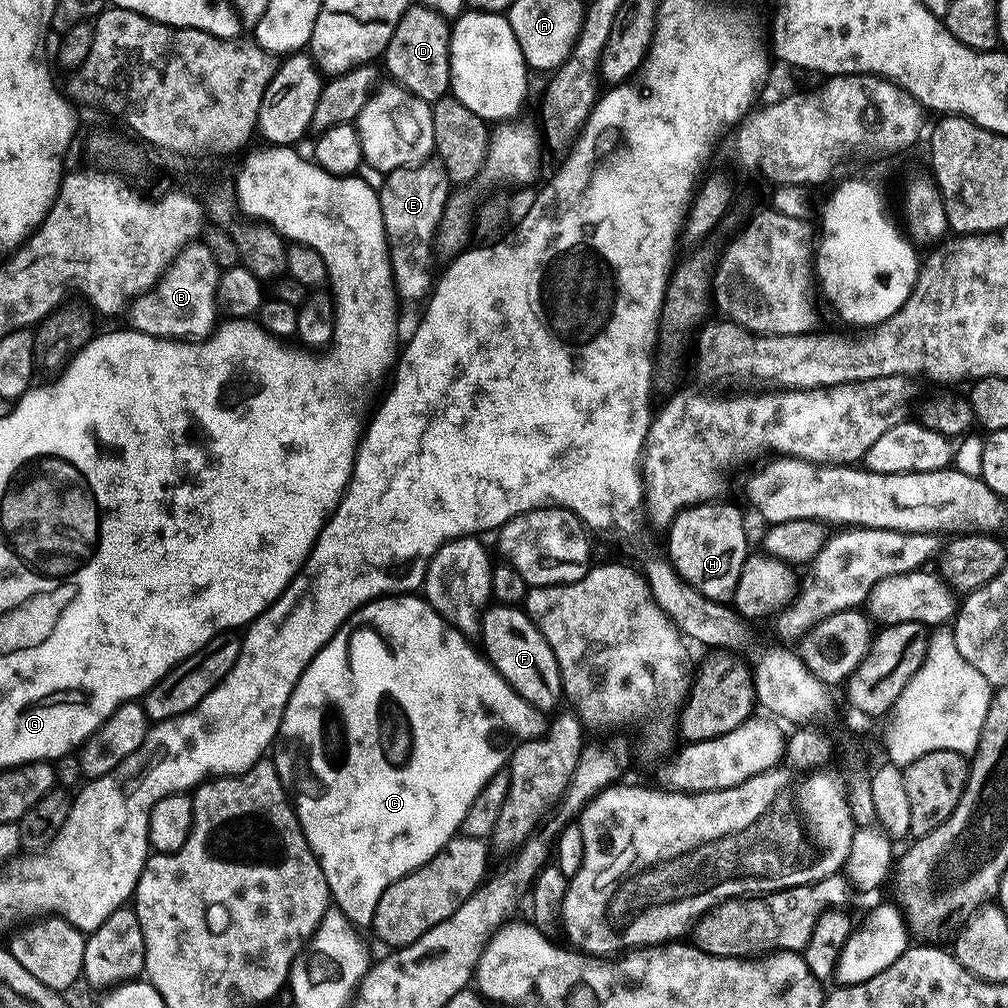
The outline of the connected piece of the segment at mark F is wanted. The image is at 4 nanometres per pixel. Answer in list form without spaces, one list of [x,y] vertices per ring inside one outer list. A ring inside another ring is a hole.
[[[485,607],[479,630],[479,635],[484,636],[483,651],[487,659],[500,673],[500,677],[512,687],[512,691],[526,698],[527,704],[541,713],[551,713],[557,707],[555,704],[562,700],[560,667],[554,658],[554,650],[548,645],[544,635],[536,629],[536,624],[523,607],[492,607]]]

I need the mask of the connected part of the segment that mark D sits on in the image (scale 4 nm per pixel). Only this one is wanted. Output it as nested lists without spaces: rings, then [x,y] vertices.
[[[414,2],[402,14],[402,22],[394,30],[386,46],[382,63],[388,67],[393,81],[410,94],[429,102],[435,102],[449,95],[452,82],[450,70],[450,38],[452,29],[449,21],[434,10]]]

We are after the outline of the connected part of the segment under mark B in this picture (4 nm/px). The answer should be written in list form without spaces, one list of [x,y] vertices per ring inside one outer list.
[[[203,242],[187,244],[172,259],[172,265],[165,270],[164,275],[156,283],[156,287],[131,301],[126,312],[126,316],[132,319],[131,327],[137,332],[157,336],[163,340],[192,340],[211,336],[218,324],[218,319],[216,320],[216,312],[218,313],[216,287],[220,281],[221,271],[220,265],[214,262],[214,254],[210,254],[210,250]]]

